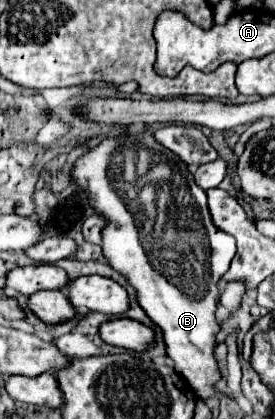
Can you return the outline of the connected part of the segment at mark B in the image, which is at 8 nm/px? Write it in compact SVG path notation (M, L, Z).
M135 124L123 128L119 136L107 136L93 150L79 156L71 166L71 180L87 194L89 206L95 210L95 214L105 218L107 224L101 232L103 256L113 270L127 278L135 290L137 304L161 328L167 356L173 360L175 372L189 382L201 400L219 396L221 392L217 384L223 376L215 358L215 336L221 330L219 322L215 320L215 310L219 304L217 282L229 270L237 248L235 238L227 232L221 232L213 224L205 190L195 184L193 174L177 154L161 146L153 132Z

